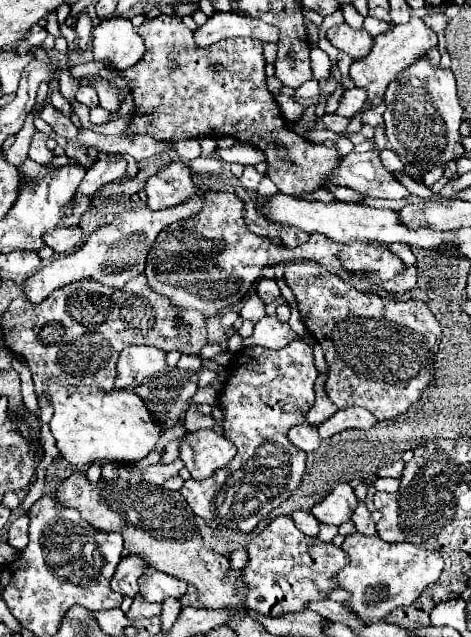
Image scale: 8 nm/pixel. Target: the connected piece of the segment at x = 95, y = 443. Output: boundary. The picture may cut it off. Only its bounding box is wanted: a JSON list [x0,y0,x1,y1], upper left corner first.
[46,386,162,466]

